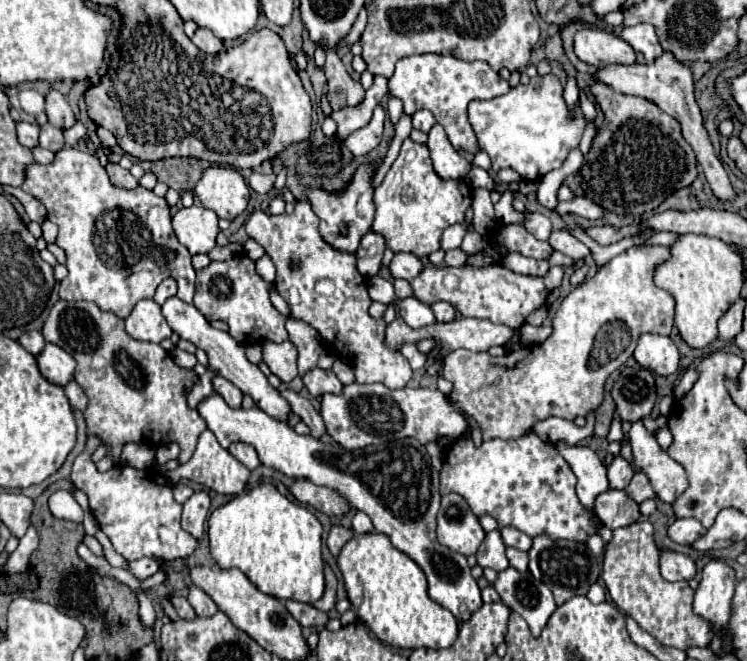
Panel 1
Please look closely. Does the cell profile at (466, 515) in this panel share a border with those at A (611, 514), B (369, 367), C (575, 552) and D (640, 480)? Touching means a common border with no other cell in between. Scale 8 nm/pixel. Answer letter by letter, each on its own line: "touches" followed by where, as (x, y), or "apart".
A: apart
B: apart
C: apart
D: apart

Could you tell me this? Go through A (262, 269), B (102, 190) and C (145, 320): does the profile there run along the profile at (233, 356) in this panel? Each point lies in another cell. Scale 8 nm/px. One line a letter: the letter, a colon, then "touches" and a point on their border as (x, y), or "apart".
A: apart
B: touches (183, 301)
C: touches (165, 319)

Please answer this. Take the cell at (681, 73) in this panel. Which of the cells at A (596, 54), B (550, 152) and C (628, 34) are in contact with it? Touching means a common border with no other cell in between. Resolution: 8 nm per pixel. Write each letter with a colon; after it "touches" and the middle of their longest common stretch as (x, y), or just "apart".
A: touches (617, 63)
B: apart
C: touches (655, 59)

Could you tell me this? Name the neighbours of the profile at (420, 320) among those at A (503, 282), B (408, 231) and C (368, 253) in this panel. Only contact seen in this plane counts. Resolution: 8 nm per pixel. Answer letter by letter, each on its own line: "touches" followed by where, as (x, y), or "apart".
A: touches (421, 300)
B: apart
C: apart

